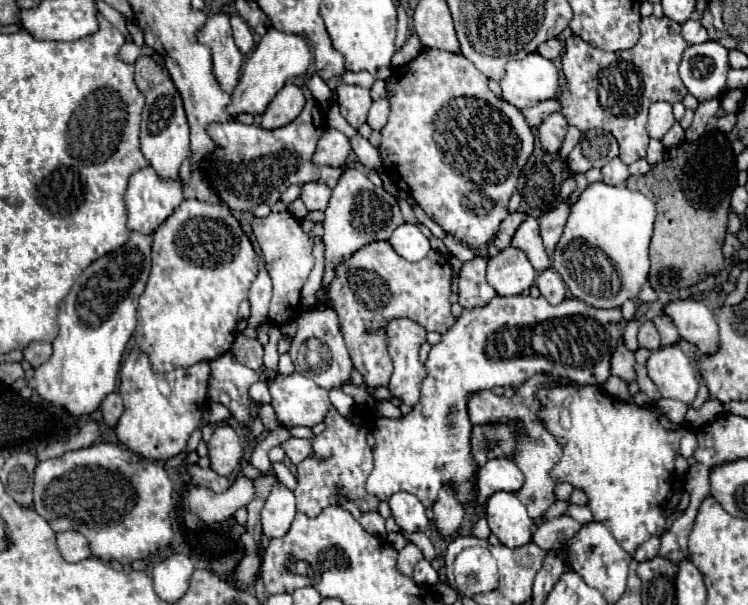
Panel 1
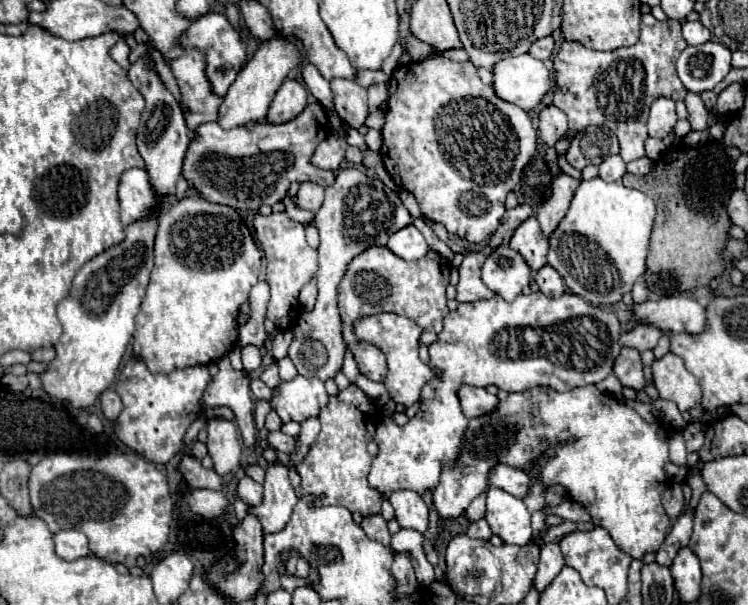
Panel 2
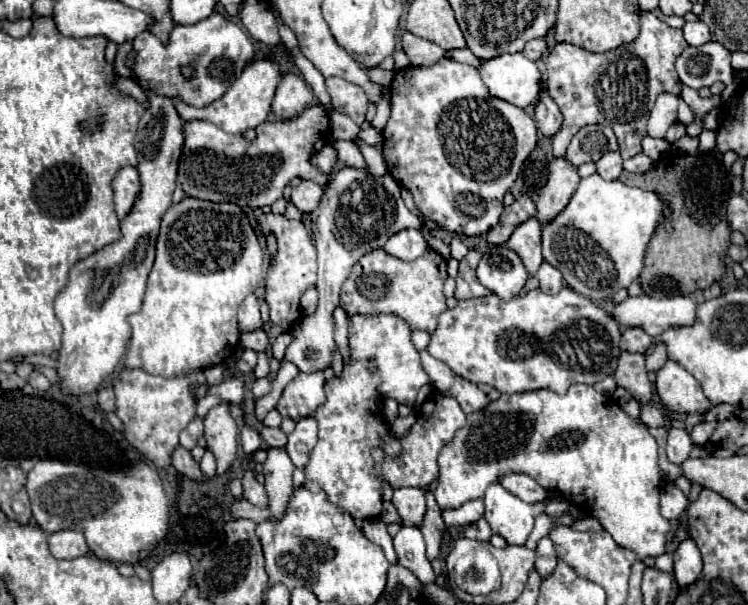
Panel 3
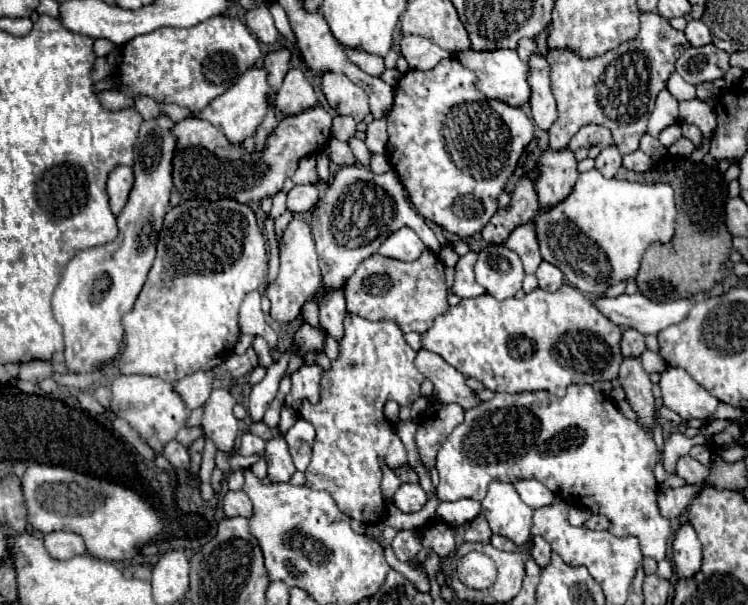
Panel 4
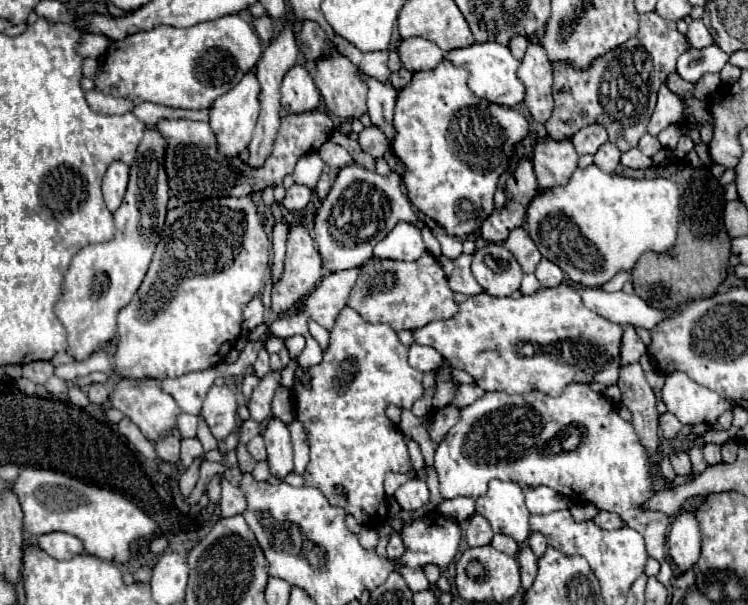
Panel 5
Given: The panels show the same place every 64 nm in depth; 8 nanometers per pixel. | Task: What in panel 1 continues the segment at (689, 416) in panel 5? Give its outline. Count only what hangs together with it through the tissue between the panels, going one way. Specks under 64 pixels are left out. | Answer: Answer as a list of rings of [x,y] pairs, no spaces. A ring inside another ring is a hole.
[[[670,344],[658,350],[650,350],[646,370],[664,398],[682,402],[692,402],[696,398],[698,378],[690,358],[680,350],[680,346]]]

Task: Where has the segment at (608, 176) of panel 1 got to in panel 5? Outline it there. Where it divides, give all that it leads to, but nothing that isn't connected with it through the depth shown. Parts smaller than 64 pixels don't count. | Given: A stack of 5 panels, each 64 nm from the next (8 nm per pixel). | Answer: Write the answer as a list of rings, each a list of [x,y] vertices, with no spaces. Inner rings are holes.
[[[612,142],[602,144],[600,150],[594,154],[594,164],[596,164],[602,172],[612,174],[612,172],[616,170],[616,166],[620,164],[620,150],[616,148],[616,144],[612,144]]]

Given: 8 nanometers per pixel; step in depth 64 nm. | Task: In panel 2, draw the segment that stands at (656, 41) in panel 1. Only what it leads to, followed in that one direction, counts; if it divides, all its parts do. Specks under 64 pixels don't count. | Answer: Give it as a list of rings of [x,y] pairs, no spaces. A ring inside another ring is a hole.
[[[652,14],[642,16],[640,40],[630,48],[600,52],[566,40],[554,56],[554,106],[566,112],[570,132],[580,132],[588,126],[606,126],[618,136],[624,162],[642,158],[648,138],[646,120],[650,104],[656,98],[684,100],[688,92],[676,74],[676,60],[686,46],[678,20],[660,22]]]

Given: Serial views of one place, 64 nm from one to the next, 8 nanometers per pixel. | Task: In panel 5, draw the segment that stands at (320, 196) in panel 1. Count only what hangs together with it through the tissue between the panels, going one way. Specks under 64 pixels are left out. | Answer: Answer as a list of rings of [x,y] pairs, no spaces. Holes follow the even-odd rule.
[[[294,184],[292,188],[286,190],[286,198],[284,198],[282,206],[284,206],[286,210],[298,214],[298,212],[302,212],[302,210],[308,206],[308,202],[312,200],[312,194],[314,194],[314,192],[312,192],[308,186]]]

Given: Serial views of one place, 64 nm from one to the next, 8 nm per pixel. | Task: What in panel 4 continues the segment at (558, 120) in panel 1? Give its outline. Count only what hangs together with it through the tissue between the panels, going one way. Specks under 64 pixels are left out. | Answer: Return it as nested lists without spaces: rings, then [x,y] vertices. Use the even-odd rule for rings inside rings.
[[[536,54],[530,60],[530,78],[528,82],[532,84],[532,96],[530,96],[530,108],[532,108],[532,118],[534,124],[542,130],[550,130],[550,126],[558,120],[558,110],[556,110],[556,100],[550,92],[550,76],[548,76],[548,64],[544,56]]]

